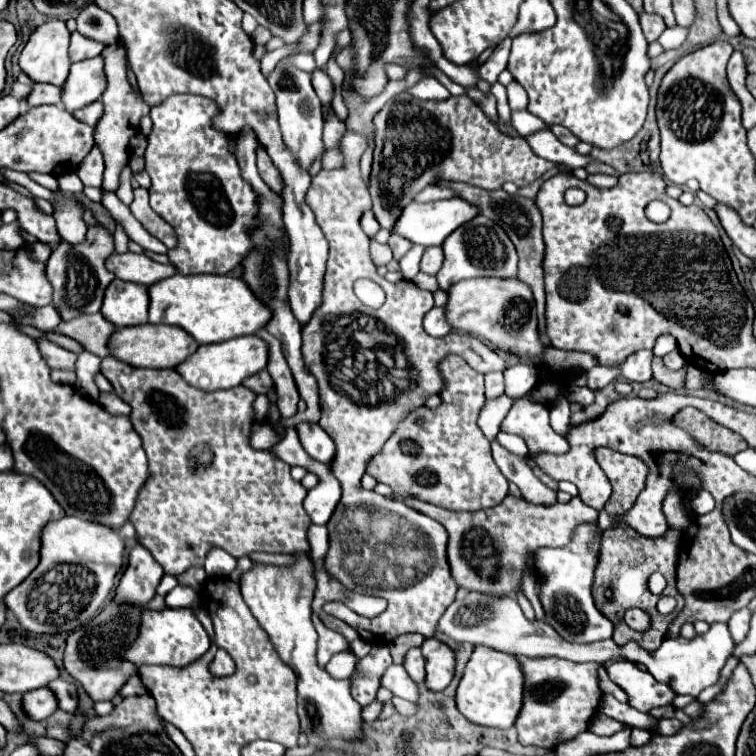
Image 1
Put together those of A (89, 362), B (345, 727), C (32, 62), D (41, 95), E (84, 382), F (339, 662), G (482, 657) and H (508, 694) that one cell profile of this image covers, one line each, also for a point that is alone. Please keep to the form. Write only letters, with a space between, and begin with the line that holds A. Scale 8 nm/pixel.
A E
B
C
D
F
G H

